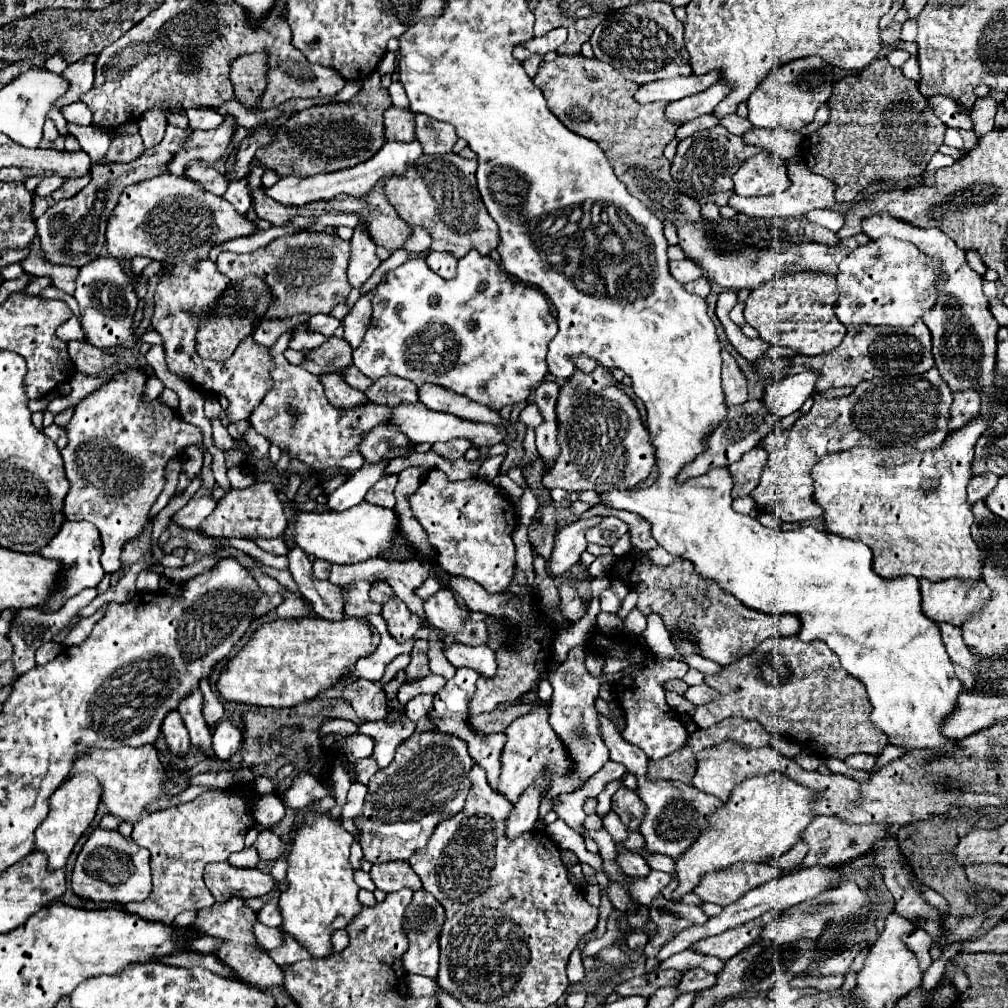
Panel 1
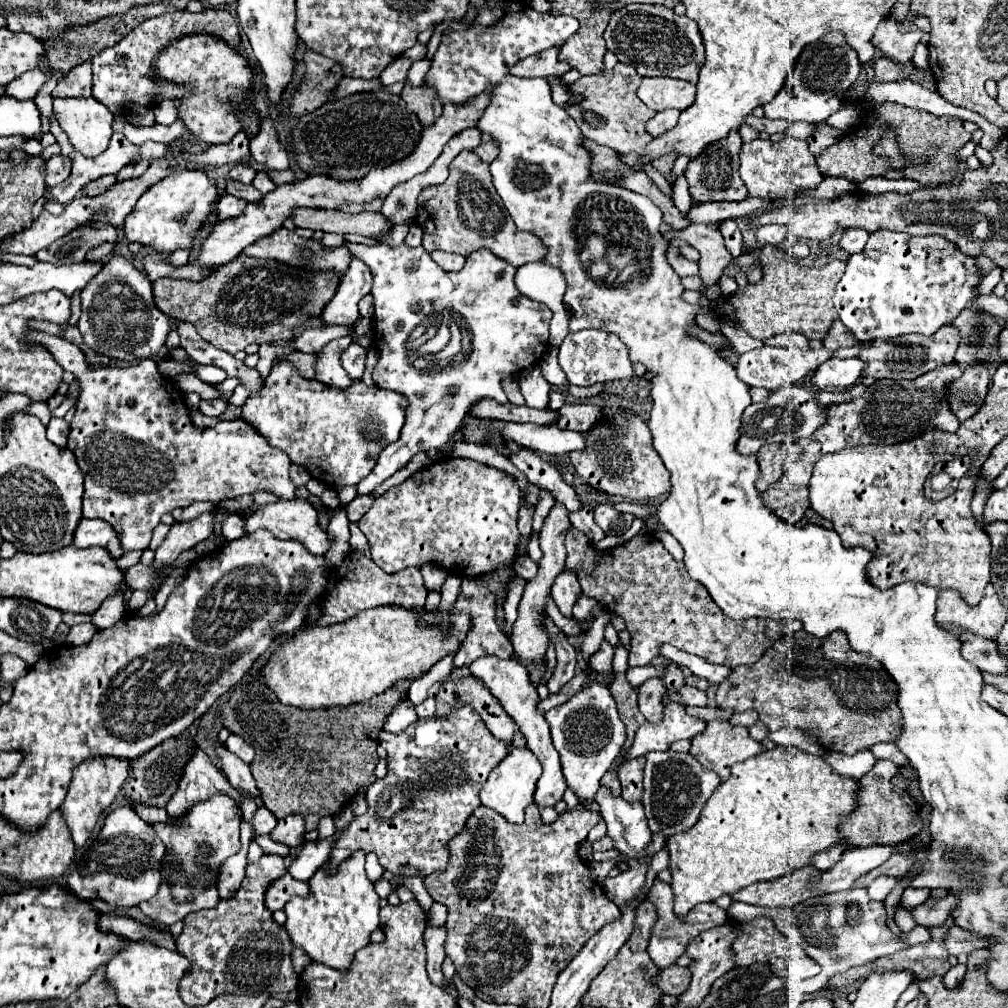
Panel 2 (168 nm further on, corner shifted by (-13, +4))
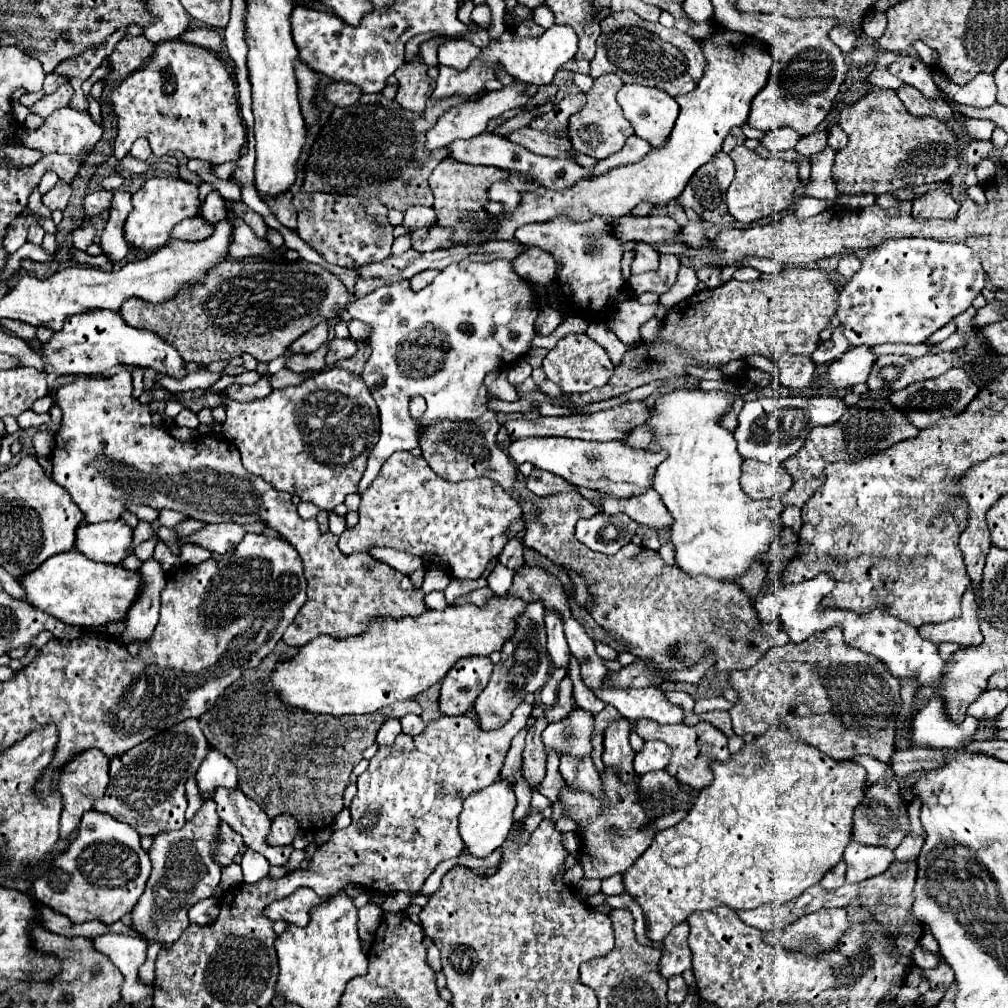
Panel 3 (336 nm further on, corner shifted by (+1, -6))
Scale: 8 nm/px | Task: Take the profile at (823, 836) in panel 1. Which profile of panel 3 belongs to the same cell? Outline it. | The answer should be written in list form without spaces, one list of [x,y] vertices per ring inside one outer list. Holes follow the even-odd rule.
[[[882,780],[882,784],[874,784],[866,790],[864,802],[854,810],[854,840],[866,846],[884,846],[884,848],[898,848],[902,838],[910,832],[908,820],[908,804],[900,796],[896,780]]]

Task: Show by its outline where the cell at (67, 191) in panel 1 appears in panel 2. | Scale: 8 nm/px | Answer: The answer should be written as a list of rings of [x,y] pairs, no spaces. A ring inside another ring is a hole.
[[[102,176],[102,178],[86,184],[86,188],[82,188],[82,194],[84,196],[98,196],[98,194],[106,192],[114,182],[116,182],[116,176]]]

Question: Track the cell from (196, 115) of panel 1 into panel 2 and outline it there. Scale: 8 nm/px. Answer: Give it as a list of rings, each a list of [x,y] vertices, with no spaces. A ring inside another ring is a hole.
[[[192,34],[172,42],[164,54],[158,56],[154,66],[154,72],[158,72],[164,80],[168,78],[190,88],[190,96],[182,98],[178,116],[186,122],[196,140],[202,138],[212,144],[222,144],[242,130],[234,110],[244,110],[248,104],[246,90],[250,88],[252,72],[246,58],[238,50],[226,46],[224,40],[212,34]]]

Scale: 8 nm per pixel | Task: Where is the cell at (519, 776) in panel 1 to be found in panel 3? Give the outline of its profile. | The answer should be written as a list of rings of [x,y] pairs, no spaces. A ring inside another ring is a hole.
[[[498,780],[492,786],[480,790],[478,794],[468,796],[464,800],[462,812],[458,816],[458,834],[464,842],[464,850],[468,850],[476,858],[486,858],[498,846],[502,846],[502,842],[506,840],[508,830],[514,824],[514,820],[512,820],[514,808],[516,808],[516,796],[508,788],[506,780]]]

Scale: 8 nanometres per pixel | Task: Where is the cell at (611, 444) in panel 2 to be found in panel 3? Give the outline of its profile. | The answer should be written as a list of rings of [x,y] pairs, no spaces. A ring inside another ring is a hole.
[[[648,490],[642,496],[634,496],[628,500],[616,500],[612,496],[602,494],[600,506],[606,514],[628,514],[632,520],[636,520],[642,526],[648,526],[652,530],[662,530],[672,526],[672,516],[668,514],[668,508],[662,504],[660,494],[654,490]]]

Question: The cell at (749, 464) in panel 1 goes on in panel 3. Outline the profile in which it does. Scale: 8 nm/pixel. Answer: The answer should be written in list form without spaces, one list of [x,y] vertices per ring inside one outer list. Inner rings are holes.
[[[744,460],[740,484],[742,490],[754,500],[778,498],[792,488],[792,476],[786,472],[784,466]]]

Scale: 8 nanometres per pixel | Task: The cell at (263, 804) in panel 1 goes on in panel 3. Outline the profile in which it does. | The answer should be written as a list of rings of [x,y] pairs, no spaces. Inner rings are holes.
[[[220,822],[220,846],[216,846],[216,864],[220,868],[230,866],[242,846],[244,840],[240,838],[240,834],[236,834],[226,822]]]

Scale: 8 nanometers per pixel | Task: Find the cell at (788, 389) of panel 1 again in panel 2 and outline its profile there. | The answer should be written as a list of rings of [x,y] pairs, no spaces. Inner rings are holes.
[[[830,358],[826,360],[812,376],[812,386],[818,390],[828,390],[828,388],[848,388],[854,386],[862,378],[862,370],[866,364],[858,358],[848,358],[848,360],[836,360]]]

